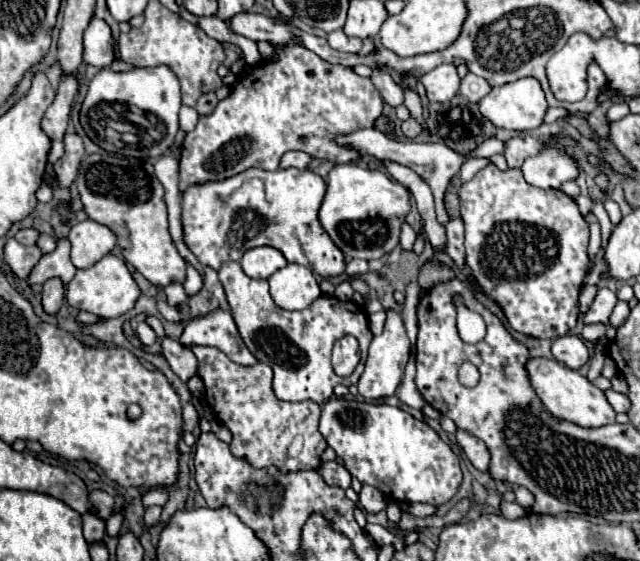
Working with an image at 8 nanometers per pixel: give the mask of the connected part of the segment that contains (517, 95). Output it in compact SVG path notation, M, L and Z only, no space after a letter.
M533 77L517 79L513 83L505 83L501 87L493 87L489 95L485 95L479 103L481 115L489 119L495 127L501 129L513 129L513 131L531 131L543 123L545 111L547 111L547 101L543 95L541 85Z

